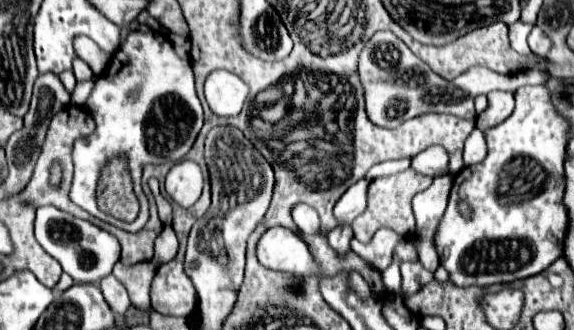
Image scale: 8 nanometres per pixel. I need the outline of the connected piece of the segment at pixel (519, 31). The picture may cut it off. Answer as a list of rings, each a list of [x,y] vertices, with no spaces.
[[[517,20],[515,24],[509,26],[511,46],[513,46],[513,50],[515,50],[517,54],[521,54],[521,56],[531,56],[531,54],[533,54],[533,52],[529,50],[529,46],[527,46],[527,36],[529,36],[531,28],[533,28],[531,24],[523,24],[521,20]]]

